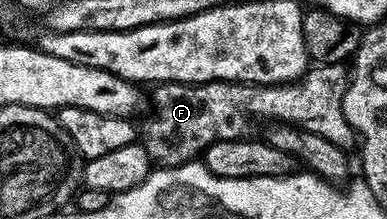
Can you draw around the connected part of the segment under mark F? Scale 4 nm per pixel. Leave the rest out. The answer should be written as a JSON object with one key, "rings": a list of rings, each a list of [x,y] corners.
{"rings":[[[322,63],[319,65],[309,66],[305,71],[304,76],[301,79],[296,80],[295,83],[273,83],[271,85],[253,85],[250,83],[162,83],[155,88],[156,91],[152,95],[152,103],[156,106],[156,112],[152,115],[152,120],[148,123],[148,128],[143,128],[142,131],[142,144],[147,149],[151,158],[155,160],[157,164],[164,167],[181,167],[183,163],[193,162],[206,148],[210,145],[214,145],[218,141],[230,141],[237,138],[237,131],[230,129],[231,125],[235,123],[238,117],[252,117],[254,115],[272,115],[273,120],[283,121],[285,123],[292,123],[295,127],[301,127],[306,129],[310,133],[318,133],[318,137],[326,137],[326,141],[331,141],[333,145],[338,145],[343,151],[351,152],[353,148],[357,146],[358,136],[355,129],[350,125],[350,121],[346,121],[346,113],[342,109],[342,101],[344,100],[344,94],[348,88],[350,82],[350,71],[343,63]]]}

